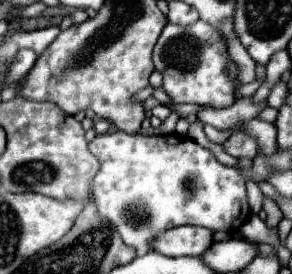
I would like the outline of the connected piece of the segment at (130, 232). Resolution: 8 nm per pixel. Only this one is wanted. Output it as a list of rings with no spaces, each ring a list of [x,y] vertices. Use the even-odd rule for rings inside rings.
[[[108,132],[108,134],[96,134],[96,138],[90,142],[90,152],[100,162],[100,172],[96,174],[92,182],[92,202],[98,206],[100,216],[110,220],[116,230],[120,232],[122,240],[128,246],[134,246],[138,256],[150,252],[148,242],[162,230],[172,226],[202,226],[210,228],[212,232],[224,230],[224,232],[236,232],[244,222],[250,218],[250,206],[246,198],[246,180],[262,182],[266,178],[270,160],[262,160],[262,156],[254,158],[252,170],[236,170],[230,166],[224,166],[216,160],[216,156],[196,144],[190,138],[184,136],[142,136],[142,134],[126,134],[126,132]]]

